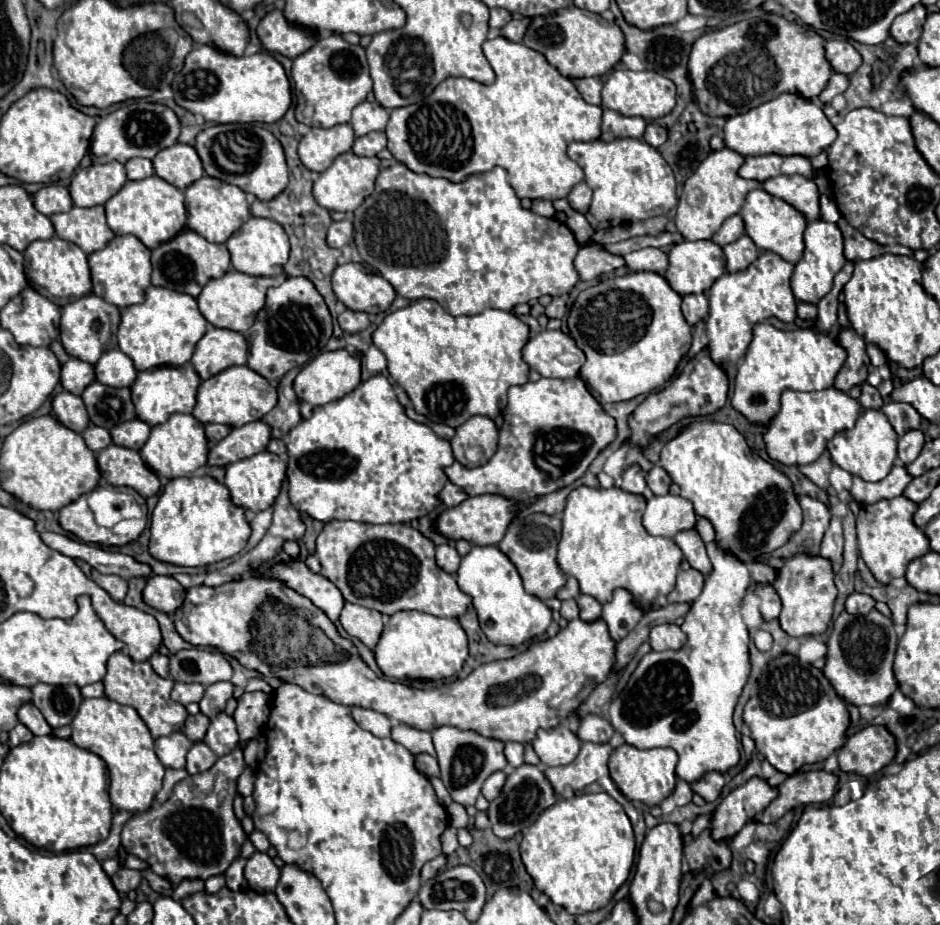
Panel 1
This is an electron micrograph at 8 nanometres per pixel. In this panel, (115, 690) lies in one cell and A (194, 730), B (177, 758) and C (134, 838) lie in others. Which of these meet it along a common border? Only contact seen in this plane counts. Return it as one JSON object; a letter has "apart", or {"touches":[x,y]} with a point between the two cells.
{"A":{"touches":[184,722]},"B":{"touches":[168,734]},"C":"apart"}

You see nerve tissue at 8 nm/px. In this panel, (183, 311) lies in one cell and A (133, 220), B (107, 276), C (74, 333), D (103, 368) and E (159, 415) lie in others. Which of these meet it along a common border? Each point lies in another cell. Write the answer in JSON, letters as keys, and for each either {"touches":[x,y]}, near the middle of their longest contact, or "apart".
{"A":"apart","B":{"touches":[137,303]},"C":{"touches":[118,325]},"D":{"touches":[128,357]},"E":{"touches":[164,365]}}

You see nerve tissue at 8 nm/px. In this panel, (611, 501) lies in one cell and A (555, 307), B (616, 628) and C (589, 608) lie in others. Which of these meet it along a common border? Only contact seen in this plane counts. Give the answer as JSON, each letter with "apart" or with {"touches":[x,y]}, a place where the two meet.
{"A":"apart","B":{"touches":[630,593]},"C":{"touches":[592,597]}}

